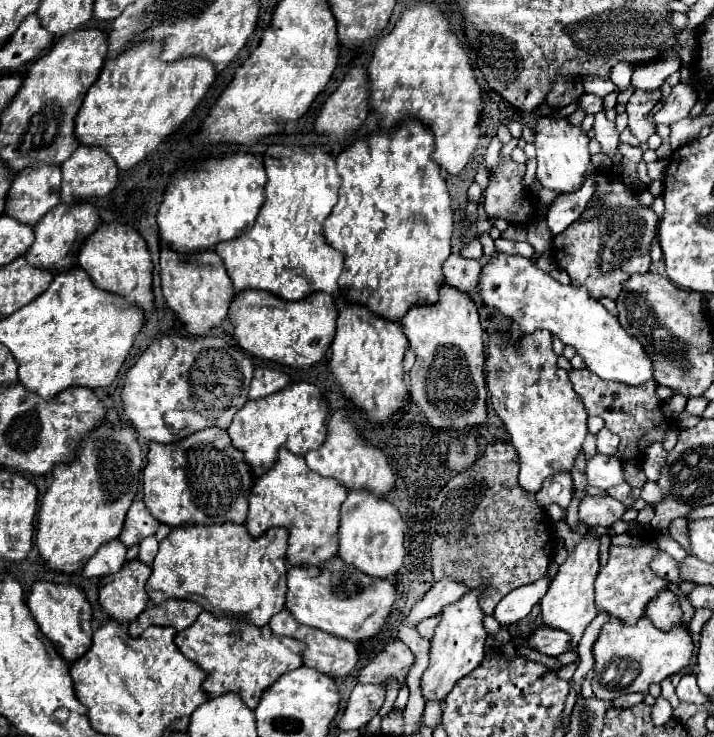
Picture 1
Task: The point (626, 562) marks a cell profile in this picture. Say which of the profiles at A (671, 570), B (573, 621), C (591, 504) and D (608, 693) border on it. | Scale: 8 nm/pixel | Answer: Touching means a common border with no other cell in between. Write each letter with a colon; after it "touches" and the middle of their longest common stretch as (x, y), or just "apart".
A: touches (655, 571)
B: touches (594, 590)
C: apart
D: touches (626, 623)

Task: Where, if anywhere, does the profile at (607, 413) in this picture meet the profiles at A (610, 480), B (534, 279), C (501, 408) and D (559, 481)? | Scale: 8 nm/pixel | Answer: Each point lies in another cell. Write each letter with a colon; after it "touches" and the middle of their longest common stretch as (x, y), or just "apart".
A: touches (617, 459)
B: touches (617, 381)
C: touches (577, 393)
D: apart

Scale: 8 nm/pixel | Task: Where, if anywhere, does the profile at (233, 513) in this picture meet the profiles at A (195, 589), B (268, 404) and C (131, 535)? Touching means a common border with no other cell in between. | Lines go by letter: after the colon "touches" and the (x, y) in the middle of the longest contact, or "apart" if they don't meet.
A: touches (208, 524)
B: touches (240, 452)
C: touches (149, 512)

